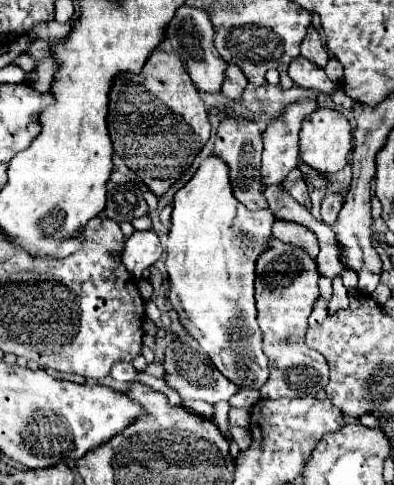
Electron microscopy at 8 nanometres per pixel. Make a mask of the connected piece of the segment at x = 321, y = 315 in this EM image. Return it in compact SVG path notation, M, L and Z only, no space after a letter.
M318 299L318 303L314 305L314 311L312 311L310 319L308 319L308 325L310 325L310 327L314 327L314 325L320 325L320 323L326 319L326 315L328 315L326 303L324 303L324 299Z

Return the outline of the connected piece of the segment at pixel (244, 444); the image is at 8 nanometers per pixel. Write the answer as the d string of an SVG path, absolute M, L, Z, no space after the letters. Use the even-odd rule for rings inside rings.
M231 426L230 433L234 441L237 443L240 451L244 451L250 446L252 436L248 428Z

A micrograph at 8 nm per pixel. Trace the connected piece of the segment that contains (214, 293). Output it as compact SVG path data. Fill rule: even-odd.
M206 157L202 161L202 165L198 167L198 171L194 173L194 177L174 195L174 211L172 211L172 227L168 233L168 243L166 243L166 271L168 271L168 279L170 279L170 301L174 305L174 309L180 315L180 323L186 327L186 331L200 343L200 347L210 355L212 363L218 367L218 371L230 379L234 385L238 387L248 387L248 389L260 389L266 381L268 381L268 357L262 351L262 331L258 327L256 321L256 305L254 305L254 263L258 259L258 255L268 247L268 239L272 237L272 225L274 223L274 214L267 209L258 211L248 211L232 193L232 185L230 185L230 167L226 165L226 161L222 161L220 157Z

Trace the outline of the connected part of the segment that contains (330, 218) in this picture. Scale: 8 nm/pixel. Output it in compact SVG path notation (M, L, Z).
M330 193L324 197L322 201L322 221L324 225L334 225L336 219L338 219L338 213L342 209L342 203L344 203L344 197L338 195L338 193Z

